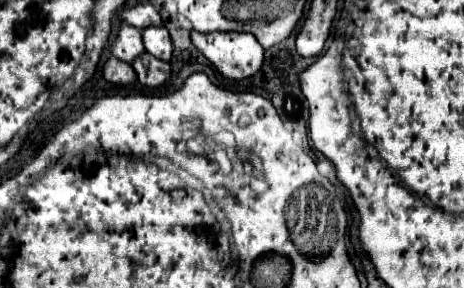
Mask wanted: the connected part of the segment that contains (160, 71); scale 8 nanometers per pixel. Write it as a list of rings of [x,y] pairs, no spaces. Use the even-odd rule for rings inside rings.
[[[140,54],[136,60],[132,60],[132,68],[136,72],[136,78],[144,86],[160,86],[170,76],[170,64],[162,62],[150,54]]]

